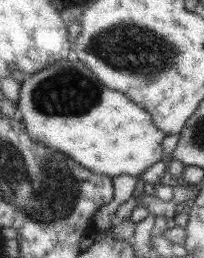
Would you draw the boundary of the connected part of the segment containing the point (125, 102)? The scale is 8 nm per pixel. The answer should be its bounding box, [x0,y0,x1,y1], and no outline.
[17,56,166,178]

